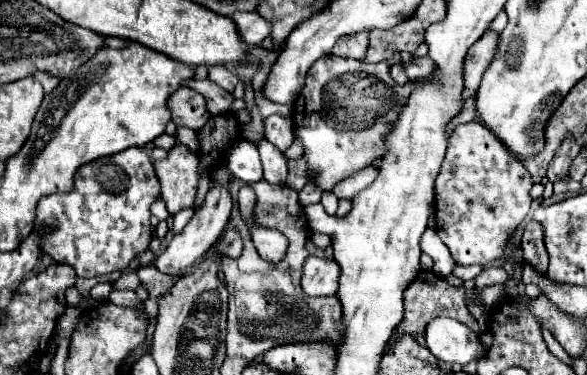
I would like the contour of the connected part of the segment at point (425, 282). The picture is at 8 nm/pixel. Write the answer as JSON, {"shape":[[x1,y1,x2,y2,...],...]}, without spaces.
{"shape":[[422,271,422,273,410,283,410,287,408,287,406,293,404,293,404,309,406,309,406,313,404,313,404,319,402,319,402,323,400,323,398,333,394,335,394,339,396,339,398,335,402,335,402,333,424,335,426,325,428,325,434,317,452,317,452,319,458,319,460,323,468,325,474,333,478,333,478,335,482,333,480,327,478,327,478,323,476,323,476,319,468,313,468,309,466,309,466,305,464,305,464,287,454,287,454,285,450,285,446,279,438,277,438,275,432,273,432,271]]}

